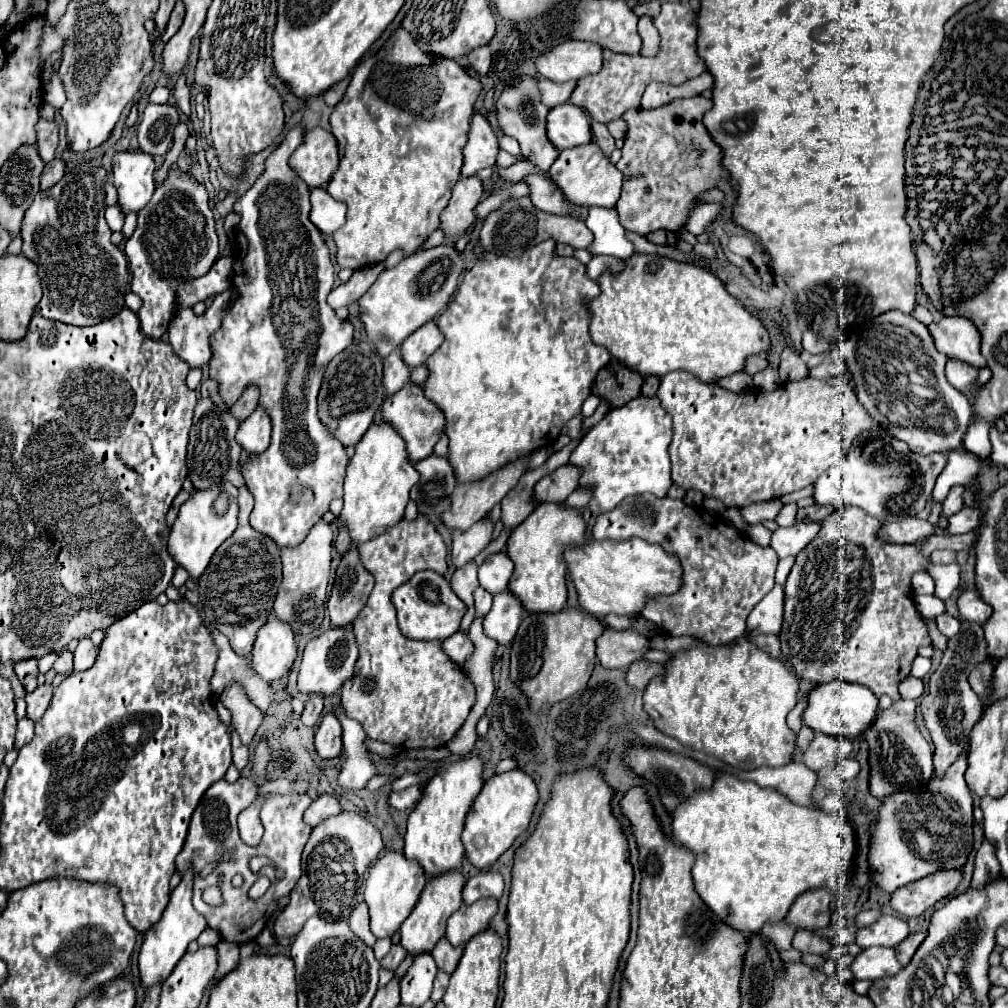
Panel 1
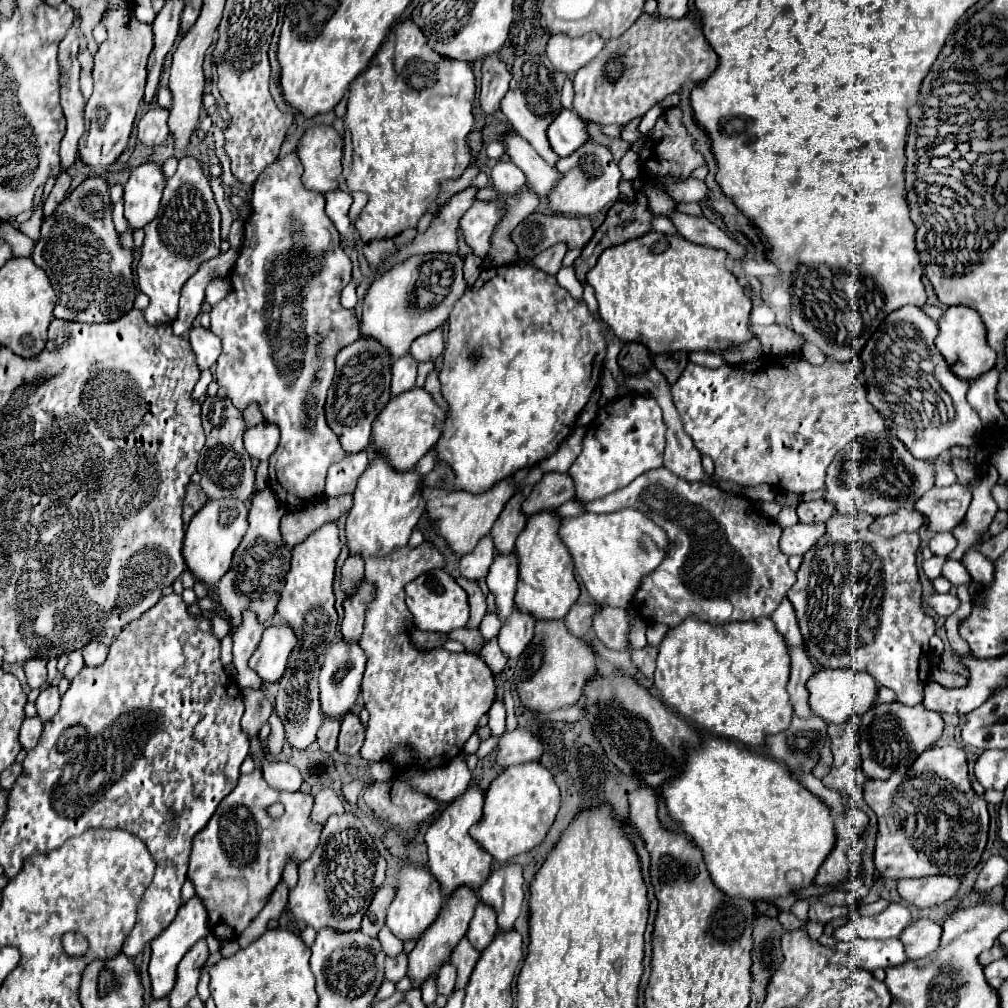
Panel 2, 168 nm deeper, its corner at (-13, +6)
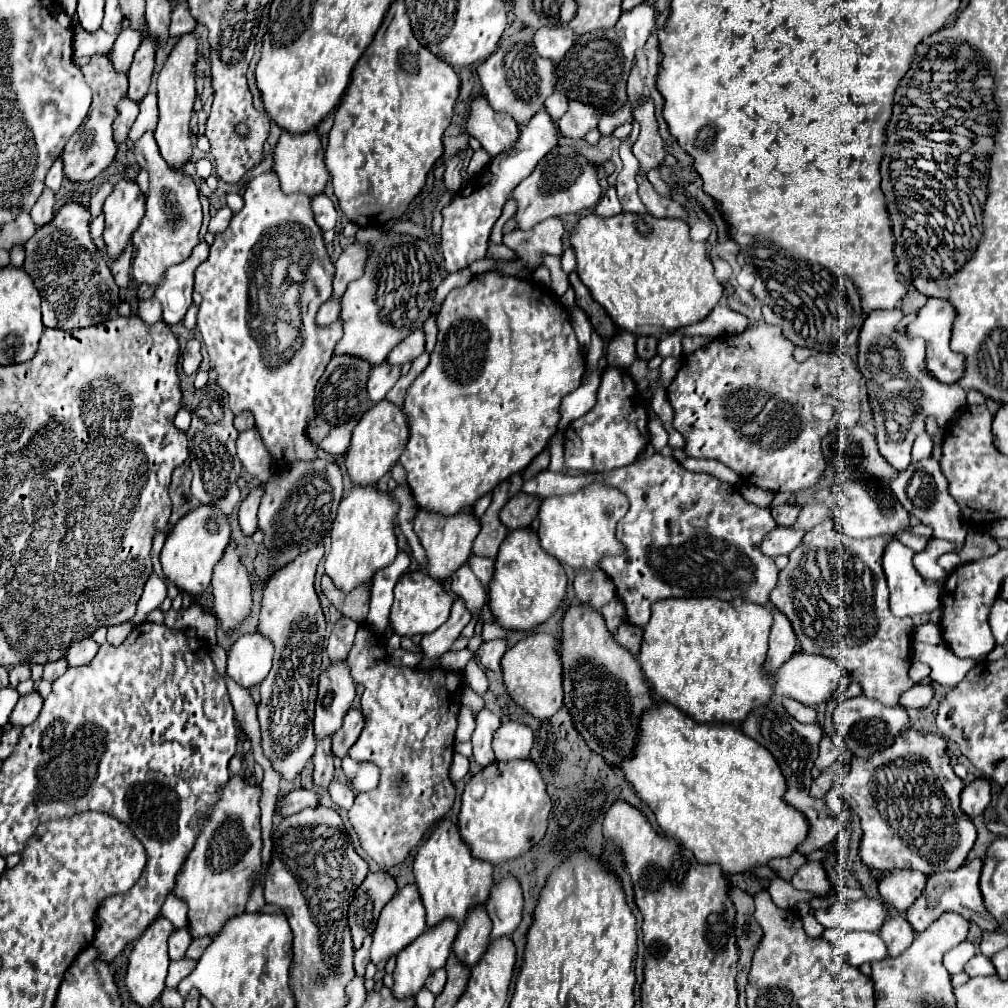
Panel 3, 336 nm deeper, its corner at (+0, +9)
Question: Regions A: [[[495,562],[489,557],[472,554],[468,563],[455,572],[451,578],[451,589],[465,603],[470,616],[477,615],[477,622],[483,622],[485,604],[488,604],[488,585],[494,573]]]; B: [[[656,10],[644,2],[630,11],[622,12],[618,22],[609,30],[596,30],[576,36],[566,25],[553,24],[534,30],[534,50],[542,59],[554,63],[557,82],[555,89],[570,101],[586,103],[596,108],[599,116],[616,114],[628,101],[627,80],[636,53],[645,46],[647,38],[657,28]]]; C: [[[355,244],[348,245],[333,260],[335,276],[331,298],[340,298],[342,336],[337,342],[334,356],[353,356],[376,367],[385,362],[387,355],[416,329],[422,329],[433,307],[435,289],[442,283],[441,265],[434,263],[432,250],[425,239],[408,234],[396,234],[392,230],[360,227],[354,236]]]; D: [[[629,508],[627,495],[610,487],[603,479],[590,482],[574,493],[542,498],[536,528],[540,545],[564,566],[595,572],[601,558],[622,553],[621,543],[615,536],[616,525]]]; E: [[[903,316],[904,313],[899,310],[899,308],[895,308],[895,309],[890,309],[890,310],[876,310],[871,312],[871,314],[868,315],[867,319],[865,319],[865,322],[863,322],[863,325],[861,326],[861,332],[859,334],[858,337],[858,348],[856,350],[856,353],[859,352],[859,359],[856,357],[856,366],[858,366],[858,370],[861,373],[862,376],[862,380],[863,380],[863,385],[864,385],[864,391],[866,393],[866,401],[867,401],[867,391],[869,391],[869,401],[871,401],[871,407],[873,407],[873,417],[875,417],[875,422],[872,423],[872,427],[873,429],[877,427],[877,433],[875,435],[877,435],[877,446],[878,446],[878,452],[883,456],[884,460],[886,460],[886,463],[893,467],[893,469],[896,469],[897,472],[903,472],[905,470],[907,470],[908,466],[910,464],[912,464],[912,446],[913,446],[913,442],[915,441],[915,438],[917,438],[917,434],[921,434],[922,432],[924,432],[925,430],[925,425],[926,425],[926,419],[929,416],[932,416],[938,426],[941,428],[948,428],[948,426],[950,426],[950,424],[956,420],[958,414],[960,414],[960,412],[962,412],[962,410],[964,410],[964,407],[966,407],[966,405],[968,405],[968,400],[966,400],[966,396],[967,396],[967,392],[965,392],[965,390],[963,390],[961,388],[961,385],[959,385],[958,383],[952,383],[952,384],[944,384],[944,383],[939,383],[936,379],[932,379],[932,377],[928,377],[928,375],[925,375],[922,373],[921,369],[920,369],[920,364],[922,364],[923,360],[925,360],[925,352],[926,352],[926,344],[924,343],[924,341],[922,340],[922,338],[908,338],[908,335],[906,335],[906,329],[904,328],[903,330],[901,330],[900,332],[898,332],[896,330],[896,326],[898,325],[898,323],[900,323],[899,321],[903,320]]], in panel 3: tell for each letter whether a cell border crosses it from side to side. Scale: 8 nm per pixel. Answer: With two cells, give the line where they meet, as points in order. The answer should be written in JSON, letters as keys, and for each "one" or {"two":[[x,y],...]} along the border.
{"A":{"two":[[468,563],[470,570],[486,589]]},"B":{"two":[[576,36],[574,43],[554,64]]},"C":{"two":[[355,243],[367,247],[367,258],[362,274],[347,285],[340,298]]},"D":"one","E":"one"}

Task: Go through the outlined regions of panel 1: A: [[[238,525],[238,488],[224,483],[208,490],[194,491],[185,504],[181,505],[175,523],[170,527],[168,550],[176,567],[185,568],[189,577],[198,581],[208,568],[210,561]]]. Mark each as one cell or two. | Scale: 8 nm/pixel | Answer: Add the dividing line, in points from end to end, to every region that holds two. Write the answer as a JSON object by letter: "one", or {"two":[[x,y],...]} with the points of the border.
{"A":"one"}

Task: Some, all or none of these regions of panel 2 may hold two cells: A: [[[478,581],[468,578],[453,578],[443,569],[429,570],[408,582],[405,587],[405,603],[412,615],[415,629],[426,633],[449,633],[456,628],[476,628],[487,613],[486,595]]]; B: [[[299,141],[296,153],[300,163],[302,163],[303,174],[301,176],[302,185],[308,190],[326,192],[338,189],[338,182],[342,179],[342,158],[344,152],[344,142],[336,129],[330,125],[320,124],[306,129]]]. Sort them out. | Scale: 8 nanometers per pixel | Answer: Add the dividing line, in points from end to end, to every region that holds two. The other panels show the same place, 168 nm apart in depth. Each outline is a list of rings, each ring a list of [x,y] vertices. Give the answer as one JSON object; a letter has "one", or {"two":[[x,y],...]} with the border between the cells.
{"A":{"two":[[455,578],[455,581],[465,591],[467,596],[467,626]]},"B":"one"}

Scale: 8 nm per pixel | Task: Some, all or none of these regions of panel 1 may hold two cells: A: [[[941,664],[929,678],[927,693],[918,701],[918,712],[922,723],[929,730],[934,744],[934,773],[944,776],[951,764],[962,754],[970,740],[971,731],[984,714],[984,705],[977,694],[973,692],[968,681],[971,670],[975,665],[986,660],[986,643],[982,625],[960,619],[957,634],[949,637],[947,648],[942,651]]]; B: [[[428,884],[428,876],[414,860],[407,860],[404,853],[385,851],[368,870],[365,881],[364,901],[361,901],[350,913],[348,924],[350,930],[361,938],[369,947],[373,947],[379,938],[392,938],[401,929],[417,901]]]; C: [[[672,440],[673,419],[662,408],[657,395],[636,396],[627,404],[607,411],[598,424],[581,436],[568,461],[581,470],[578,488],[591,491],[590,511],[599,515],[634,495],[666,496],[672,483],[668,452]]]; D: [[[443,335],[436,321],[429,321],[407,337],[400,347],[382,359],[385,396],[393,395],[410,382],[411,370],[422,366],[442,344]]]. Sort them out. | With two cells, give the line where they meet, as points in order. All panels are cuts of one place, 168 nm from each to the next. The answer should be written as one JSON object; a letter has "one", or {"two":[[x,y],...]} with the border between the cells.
{"A":"one","B":{"two":[[363,901],[368,908],[369,929],[378,938]]},"C":"one","D":{"two":[[400,347],[401,358],[412,368]]}}

